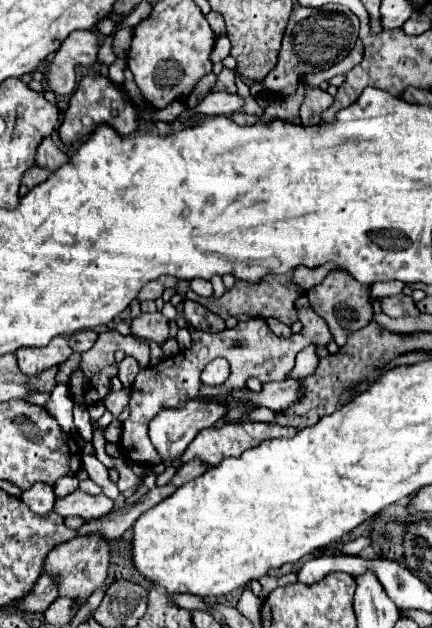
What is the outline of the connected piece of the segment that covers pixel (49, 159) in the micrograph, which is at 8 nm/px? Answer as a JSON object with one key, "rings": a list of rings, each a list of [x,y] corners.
{"rings":[[[45,138],[37,150],[37,166],[55,172],[57,168],[61,168],[63,164],[69,162],[69,156],[65,152],[61,152],[51,138]]]}

